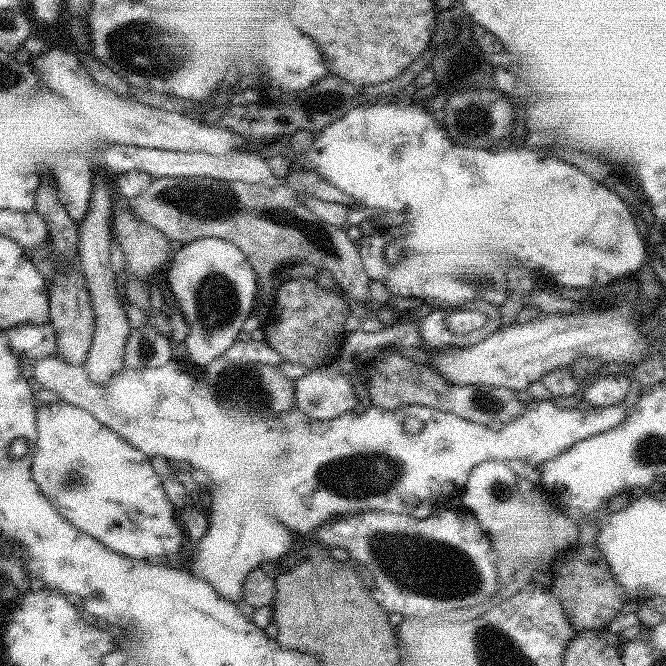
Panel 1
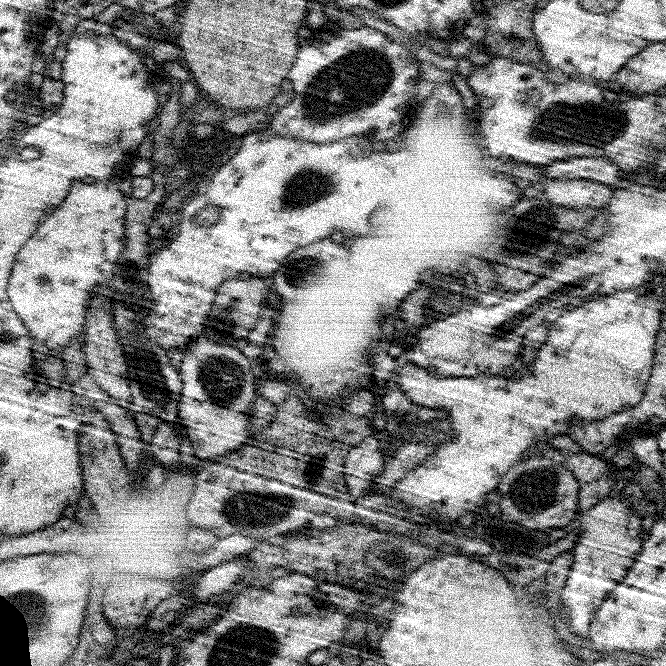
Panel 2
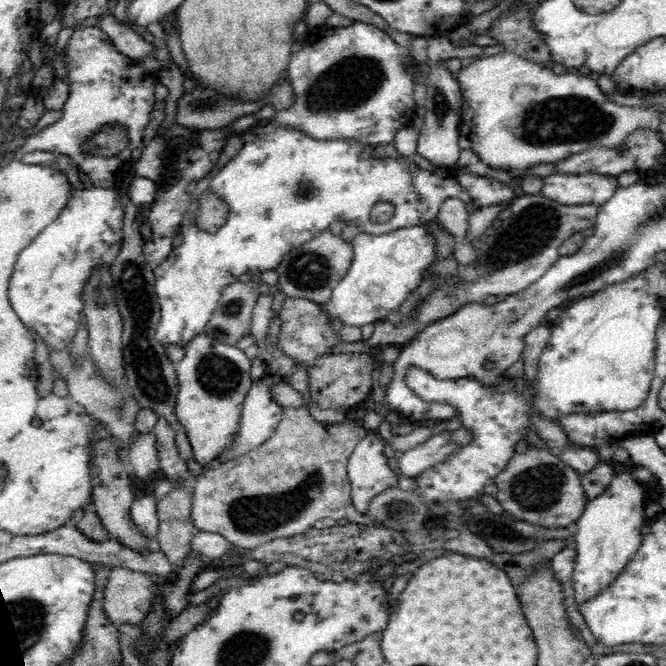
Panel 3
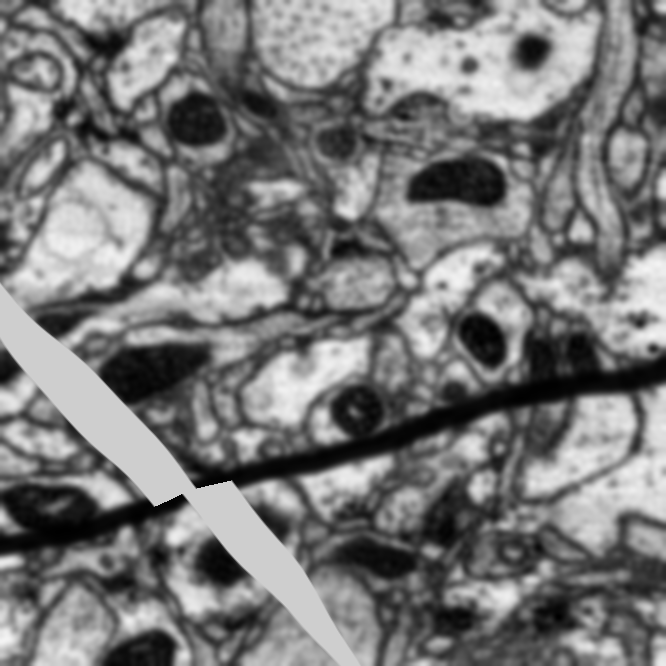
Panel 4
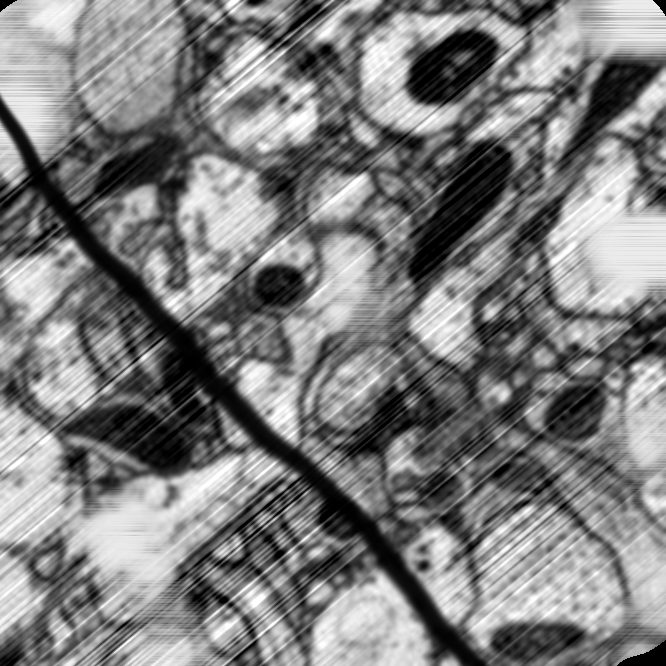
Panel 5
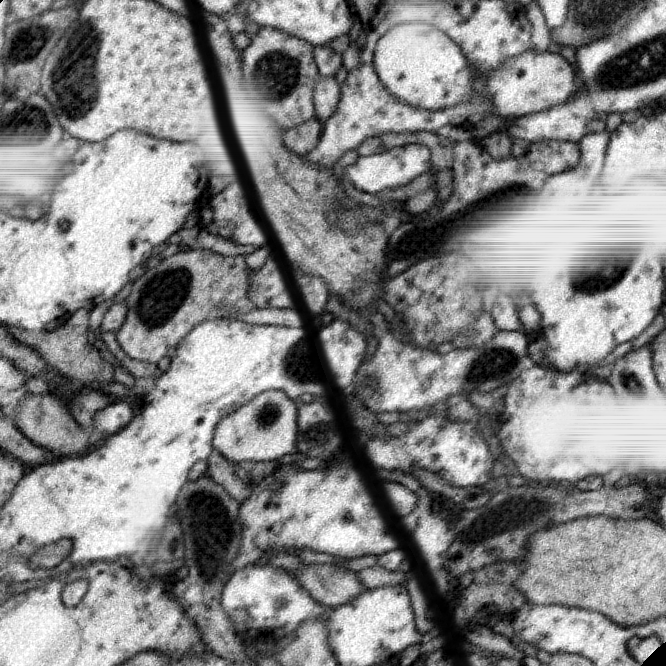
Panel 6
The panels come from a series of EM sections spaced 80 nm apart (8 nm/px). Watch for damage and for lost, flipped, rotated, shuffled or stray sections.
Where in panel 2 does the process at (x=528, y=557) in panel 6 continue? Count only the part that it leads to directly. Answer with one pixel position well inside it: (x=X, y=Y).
(x=239, y=36)

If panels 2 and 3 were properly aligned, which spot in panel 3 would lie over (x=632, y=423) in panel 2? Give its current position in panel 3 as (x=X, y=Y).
(x=633, y=420)

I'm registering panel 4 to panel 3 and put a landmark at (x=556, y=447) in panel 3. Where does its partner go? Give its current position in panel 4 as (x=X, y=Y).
(x=169, y=153)

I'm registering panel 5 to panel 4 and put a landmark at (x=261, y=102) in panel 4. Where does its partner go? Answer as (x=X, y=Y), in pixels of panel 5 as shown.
(x=528, y=476)

